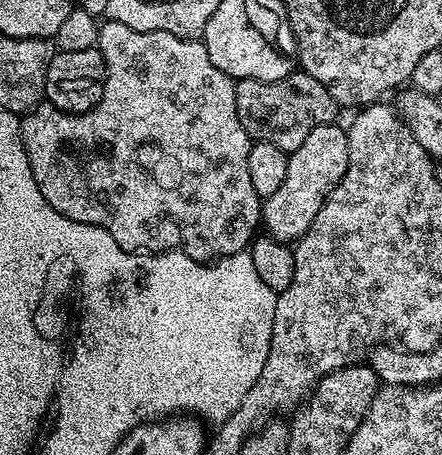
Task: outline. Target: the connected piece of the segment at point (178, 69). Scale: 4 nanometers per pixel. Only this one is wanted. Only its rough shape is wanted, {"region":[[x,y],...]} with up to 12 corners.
{"region":[[107,21],[92,111],[22,116],[57,213],[214,261],[261,227],[236,80]]}

